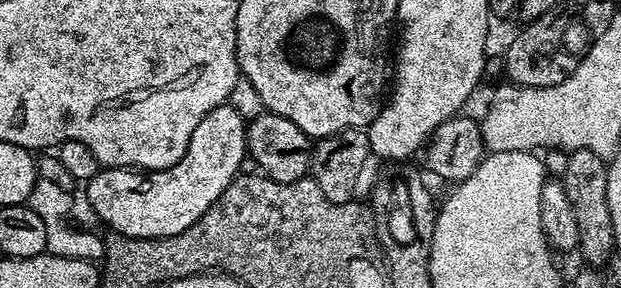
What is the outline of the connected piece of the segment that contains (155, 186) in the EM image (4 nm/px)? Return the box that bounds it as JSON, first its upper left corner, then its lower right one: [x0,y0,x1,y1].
[87,104,248,240]

